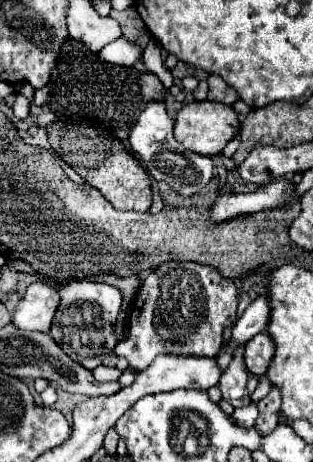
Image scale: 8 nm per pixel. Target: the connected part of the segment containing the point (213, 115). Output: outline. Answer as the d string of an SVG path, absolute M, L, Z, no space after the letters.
M212 100L188 102L182 106L182 110L176 116L174 138L188 150L194 150L202 156L214 156L214 154L222 152L222 148L226 146L228 140L232 140L238 126L240 126L240 120L238 120L238 114L232 110L232 106L212 102Z

